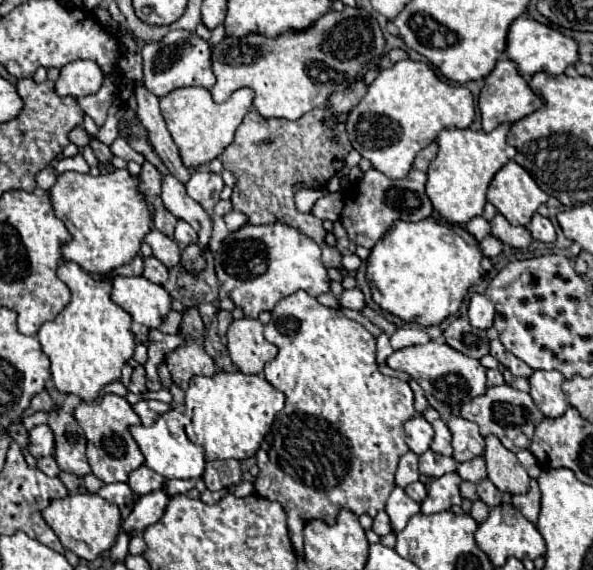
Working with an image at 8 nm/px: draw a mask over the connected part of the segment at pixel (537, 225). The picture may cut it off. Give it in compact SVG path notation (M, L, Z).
M534 215L532 217L532 223L530 223L530 233L536 241L544 241L544 243L552 243L556 239L556 231L554 231L554 225L548 217L542 217L542 215Z

